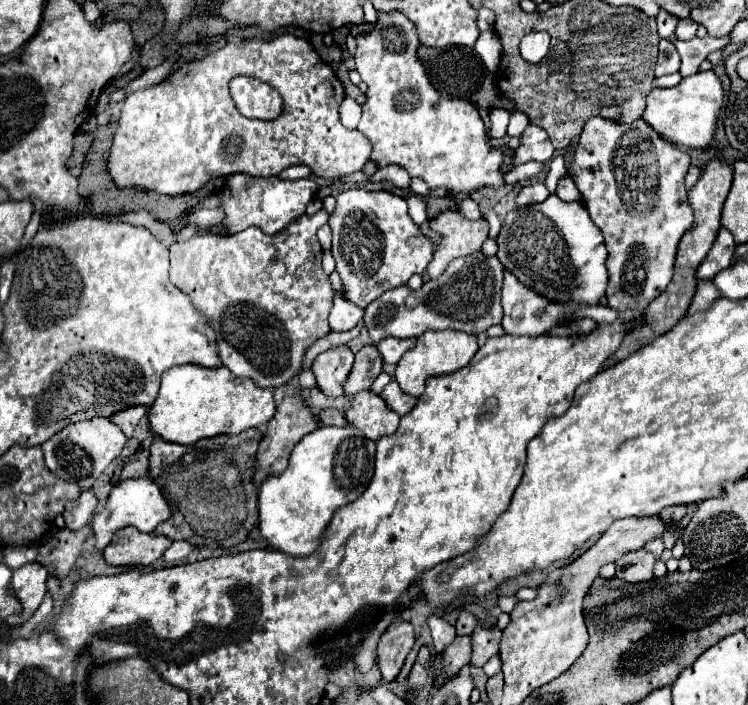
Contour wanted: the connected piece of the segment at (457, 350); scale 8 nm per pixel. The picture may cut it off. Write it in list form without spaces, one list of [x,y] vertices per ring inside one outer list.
[[[442,330],[442,332],[428,332],[426,336],[420,336],[416,344],[402,356],[402,360],[396,364],[396,380],[400,388],[410,396],[420,396],[424,392],[424,382],[430,376],[442,376],[452,374],[460,368],[464,368],[472,356],[476,354],[476,336],[466,334],[460,330]]]

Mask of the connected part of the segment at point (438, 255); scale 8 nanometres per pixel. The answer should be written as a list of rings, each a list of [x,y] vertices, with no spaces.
[[[450,208],[430,220],[430,230],[440,234],[442,240],[434,252],[434,260],[428,266],[428,278],[440,276],[442,268],[458,256],[474,254],[488,238],[486,220],[466,220],[458,210]]]

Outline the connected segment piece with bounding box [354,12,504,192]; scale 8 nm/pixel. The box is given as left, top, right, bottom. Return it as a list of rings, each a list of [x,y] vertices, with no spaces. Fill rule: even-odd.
[[[378,12],[378,22],[374,30],[356,38],[356,70],[362,80],[368,84],[366,104],[362,106],[362,120],[358,122],[358,130],[372,142],[370,160],[378,166],[398,164],[410,172],[410,176],[418,176],[430,184],[430,188],[448,188],[450,192],[472,192],[478,186],[494,186],[500,188],[504,184],[500,164],[502,152],[490,146],[490,138],[486,134],[484,122],[478,114],[478,108],[468,100],[452,100],[442,98],[430,84],[424,64],[416,58],[416,50],[420,46],[416,28],[402,12]]]

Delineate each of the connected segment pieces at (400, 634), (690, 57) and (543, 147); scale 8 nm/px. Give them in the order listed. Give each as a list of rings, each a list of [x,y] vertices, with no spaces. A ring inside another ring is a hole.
[[[394,620],[380,636],[378,668],[386,682],[396,680],[412,646],[414,646],[414,628],[406,620]]]
[[[730,34],[722,36],[722,38],[712,38],[712,36],[704,36],[704,38],[694,38],[688,42],[678,40],[674,46],[678,48],[680,56],[682,56],[682,68],[680,74],[694,74],[698,72],[698,66],[702,64],[702,60],[706,60],[706,56],[714,50],[724,50],[730,44]]]
[[[530,124],[524,130],[524,134],[520,136],[520,146],[512,154],[512,164],[518,166],[518,164],[530,162],[530,160],[544,164],[544,162],[552,160],[552,156],[554,156],[554,146],[552,146],[546,130],[536,124]]]

